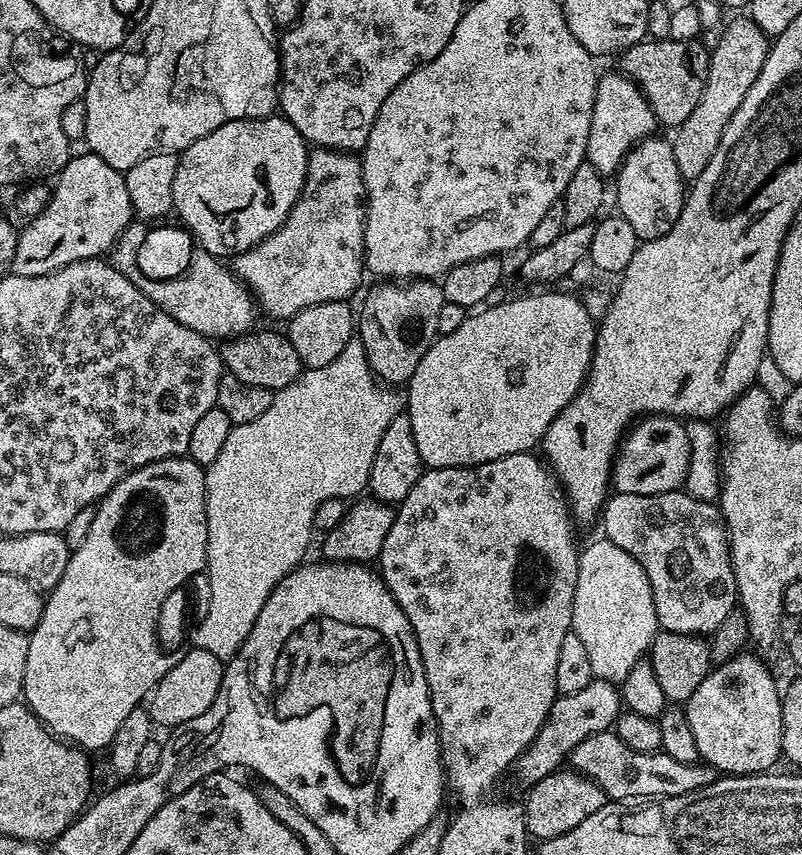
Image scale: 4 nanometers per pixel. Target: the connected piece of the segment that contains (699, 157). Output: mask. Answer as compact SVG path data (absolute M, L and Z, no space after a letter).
M750 18L732 20L723 25L716 45L711 45L708 57L708 77L702 90L702 98L698 98L698 106L674 129L670 143L674 150L674 163L678 166L678 174L686 182L694 181L706 166L710 166L710 158L714 158L714 150L718 150L718 142L722 142L722 130L726 130L726 122L734 118L734 110L742 106L742 98L746 98L750 86L754 86L754 78L762 70L768 57L769 37L764 35L757 24Z

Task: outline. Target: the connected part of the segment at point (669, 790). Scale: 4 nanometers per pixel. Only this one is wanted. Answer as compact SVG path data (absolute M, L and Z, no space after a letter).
M615 731L590 734L574 746L570 764L580 775L593 780L612 802L647 802L661 796L690 794L699 788L705 788L718 779L716 769L709 768L703 762L687 764L672 758L663 751L635 752L617 738Z

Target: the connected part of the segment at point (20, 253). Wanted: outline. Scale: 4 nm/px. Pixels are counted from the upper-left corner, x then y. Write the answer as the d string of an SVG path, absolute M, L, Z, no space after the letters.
M92 152L82 157L69 159L68 165L55 177L52 197L47 206L36 216L27 221L23 229L19 229L16 238L16 253L12 259L11 271L17 276L41 276L50 274L62 266L70 266L79 260L94 260L103 257L116 244L116 239L128 228L128 223L134 220L130 194L126 190L124 173L114 170L102 158Z

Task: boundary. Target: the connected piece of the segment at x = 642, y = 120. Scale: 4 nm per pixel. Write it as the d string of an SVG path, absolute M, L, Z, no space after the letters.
M616 70L609 76L601 75L596 81L594 114L590 118L590 136L586 142L586 163L601 174L615 174L628 151L635 144L649 139L657 128L656 115L654 110L650 110L650 102L646 102L642 90L629 76Z

